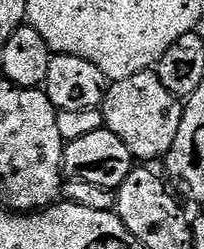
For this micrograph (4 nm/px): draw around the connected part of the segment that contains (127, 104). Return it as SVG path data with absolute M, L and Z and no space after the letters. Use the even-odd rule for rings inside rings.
M157 70L132 73L132 77L113 80L107 86L106 99L101 105L105 130L116 133L124 145L134 154L135 160L161 160L172 149L176 133L180 133L180 121L184 103L177 95L164 89Z

